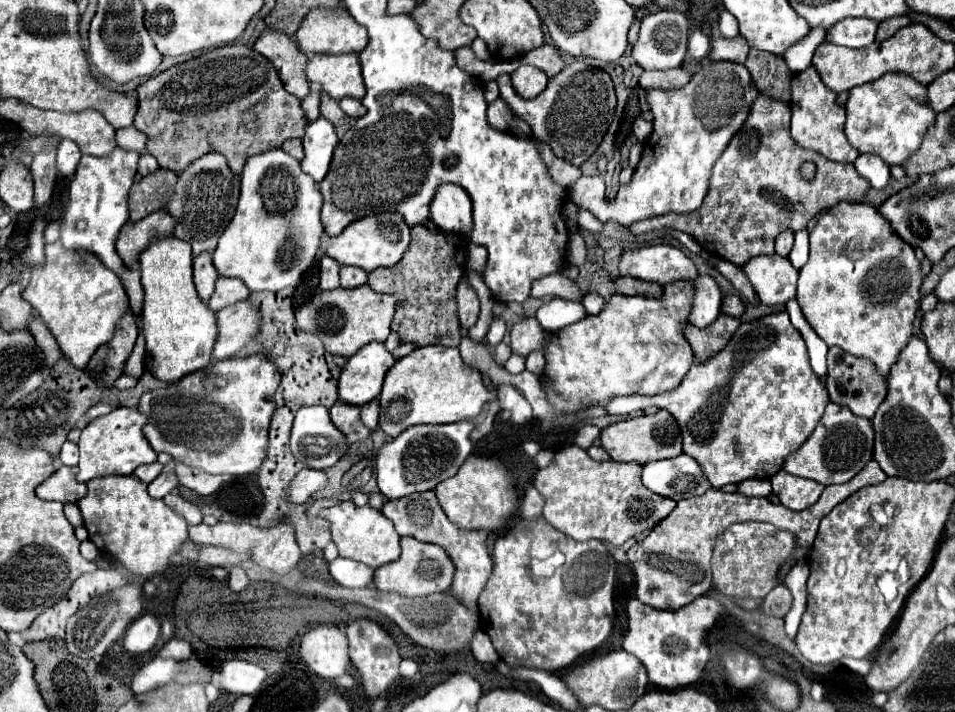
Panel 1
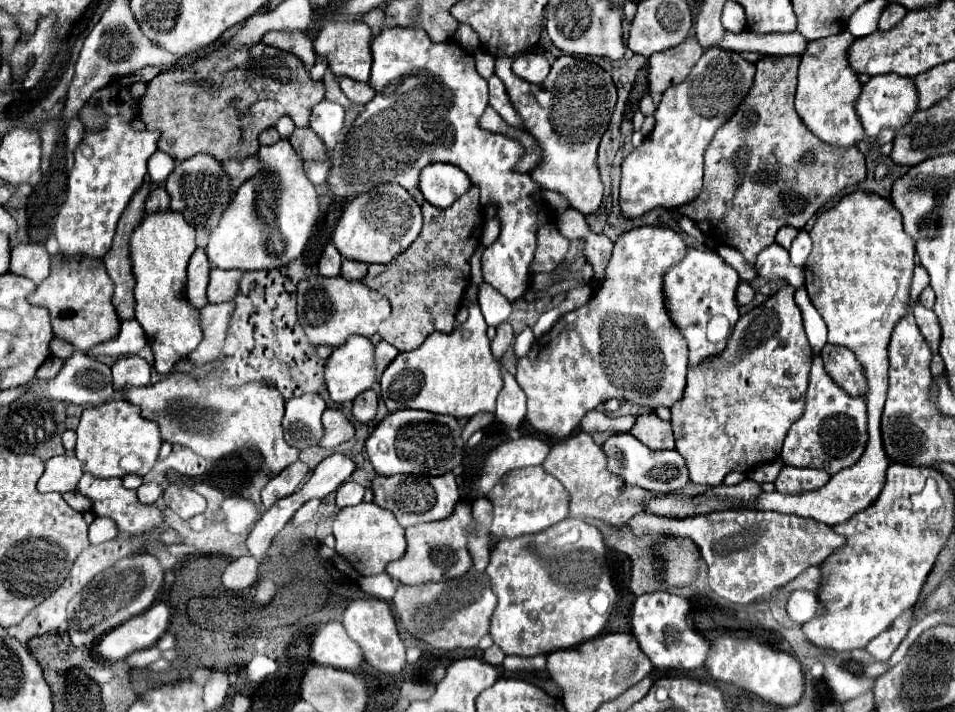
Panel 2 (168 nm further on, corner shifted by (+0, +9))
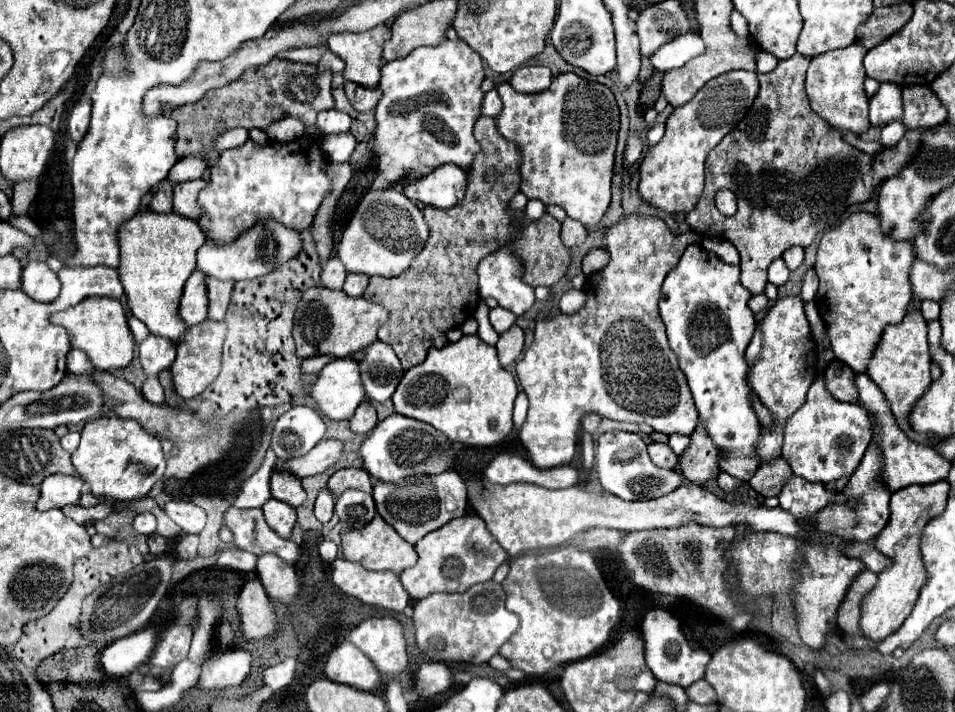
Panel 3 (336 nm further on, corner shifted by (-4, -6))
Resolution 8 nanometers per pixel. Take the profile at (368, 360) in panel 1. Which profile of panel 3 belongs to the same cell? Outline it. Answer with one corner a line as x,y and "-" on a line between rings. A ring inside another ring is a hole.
353,358
331,360
309,388
319,410
333,420
349,420
365,400
359,364

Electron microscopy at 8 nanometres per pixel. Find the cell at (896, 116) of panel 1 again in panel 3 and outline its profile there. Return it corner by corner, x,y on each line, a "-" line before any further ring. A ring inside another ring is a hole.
881,84
877,94
869,100
869,120
873,126
885,126
891,120
901,120
903,100
897,84

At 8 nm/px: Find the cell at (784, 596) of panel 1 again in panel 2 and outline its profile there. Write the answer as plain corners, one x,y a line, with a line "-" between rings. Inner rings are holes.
809,567
805,569
799,577
795,577
793,581
789,581
785,587
781,587
781,591
795,591
795,589
809,589
809,591
817,591
819,583
821,583
821,571
819,567

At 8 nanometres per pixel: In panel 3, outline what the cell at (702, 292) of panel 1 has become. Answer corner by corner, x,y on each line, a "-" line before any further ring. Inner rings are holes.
697,244
689,246
683,252
679,264
667,274
663,282
659,310
661,310
663,324
667,328
669,346
677,354
679,366
689,380
689,388
695,398
699,420
703,422
707,436
719,448
719,468
735,476
737,480
749,480
761,464
759,454
757,454
757,442
761,438
761,424
753,410
753,400
751,400
753,390
747,382
749,366
745,360
745,350
751,342
751,336
757,324
755,324
753,312
747,306
751,292
743,288
739,280
739,272
741,272
739,266
725,264
713,252
707,252

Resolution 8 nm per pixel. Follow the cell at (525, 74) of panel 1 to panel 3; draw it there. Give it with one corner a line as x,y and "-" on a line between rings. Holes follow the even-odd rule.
521,66
513,72
509,84
523,94
537,94
551,86
553,74
547,66

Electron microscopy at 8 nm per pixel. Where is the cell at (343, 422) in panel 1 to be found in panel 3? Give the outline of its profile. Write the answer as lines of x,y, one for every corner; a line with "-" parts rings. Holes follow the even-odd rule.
321,440
309,454
301,458
291,458
277,466
277,472
293,474
297,478
315,476
325,472
343,454
343,444
339,440

